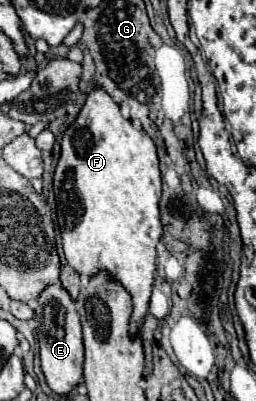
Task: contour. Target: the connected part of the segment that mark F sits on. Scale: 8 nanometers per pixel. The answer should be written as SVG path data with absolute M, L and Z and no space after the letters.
M96 86L86 96L86 102L76 120L70 124L70 128L66 128L60 152L62 154L54 172L54 196L64 256L78 274L92 276L98 270L106 270L122 282L122 286L132 296L134 312L130 322L130 334L134 336L146 316L156 270L156 244L162 236L162 224L158 214L162 178L156 146L142 128L132 126L132 122L120 114L120 106L110 98L110 94Z

